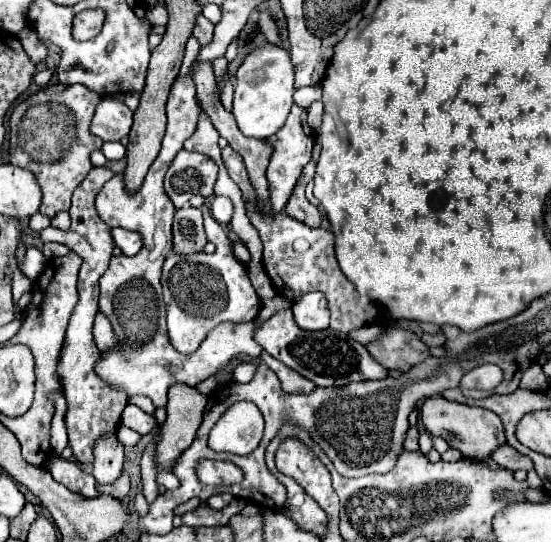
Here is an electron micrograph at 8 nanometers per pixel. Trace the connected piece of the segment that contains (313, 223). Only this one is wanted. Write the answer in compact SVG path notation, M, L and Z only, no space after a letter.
M311 160L311 163L305 167L305 171L301 173L301 179L297 181L297 187L293 189L293 195L285 207L285 213L301 223L305 223L307 227L319 227L321 225L321 213L317 207L313 207L307 197L305 197L305 187L307 183L313 179L316 170L316 161Z

